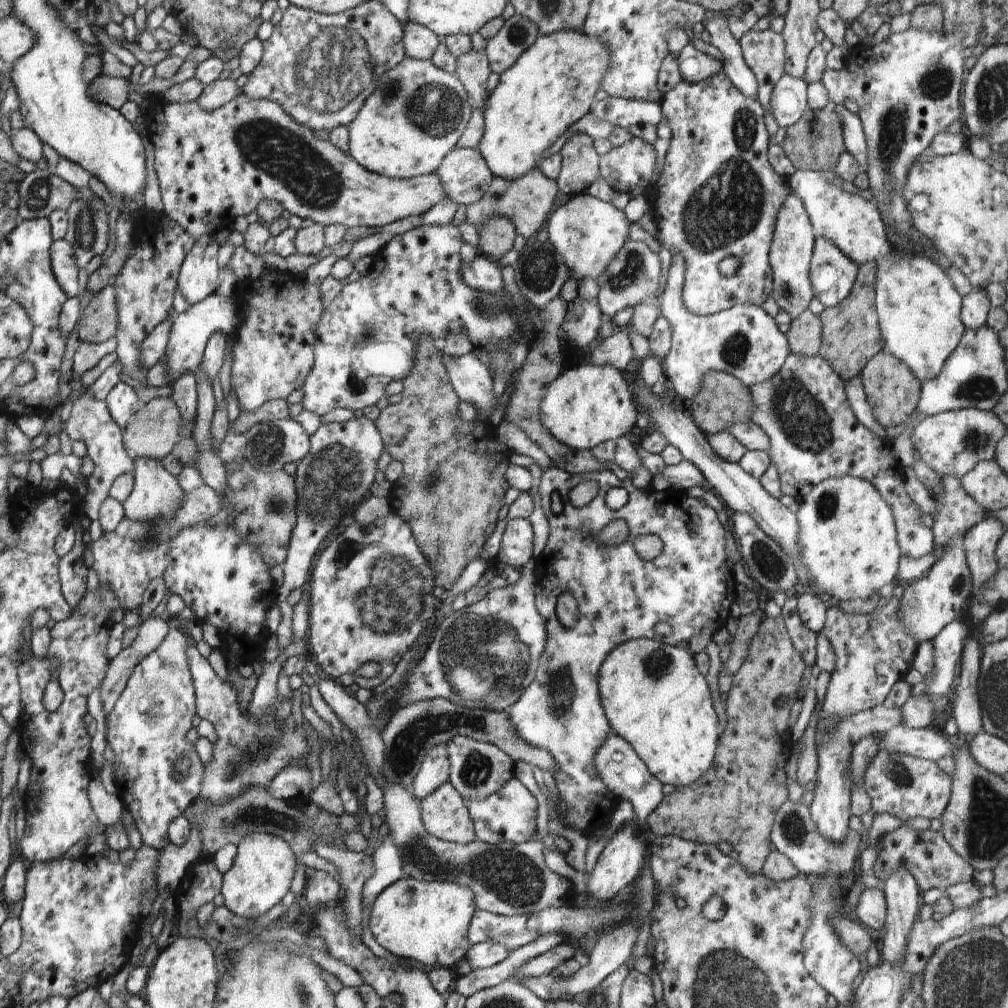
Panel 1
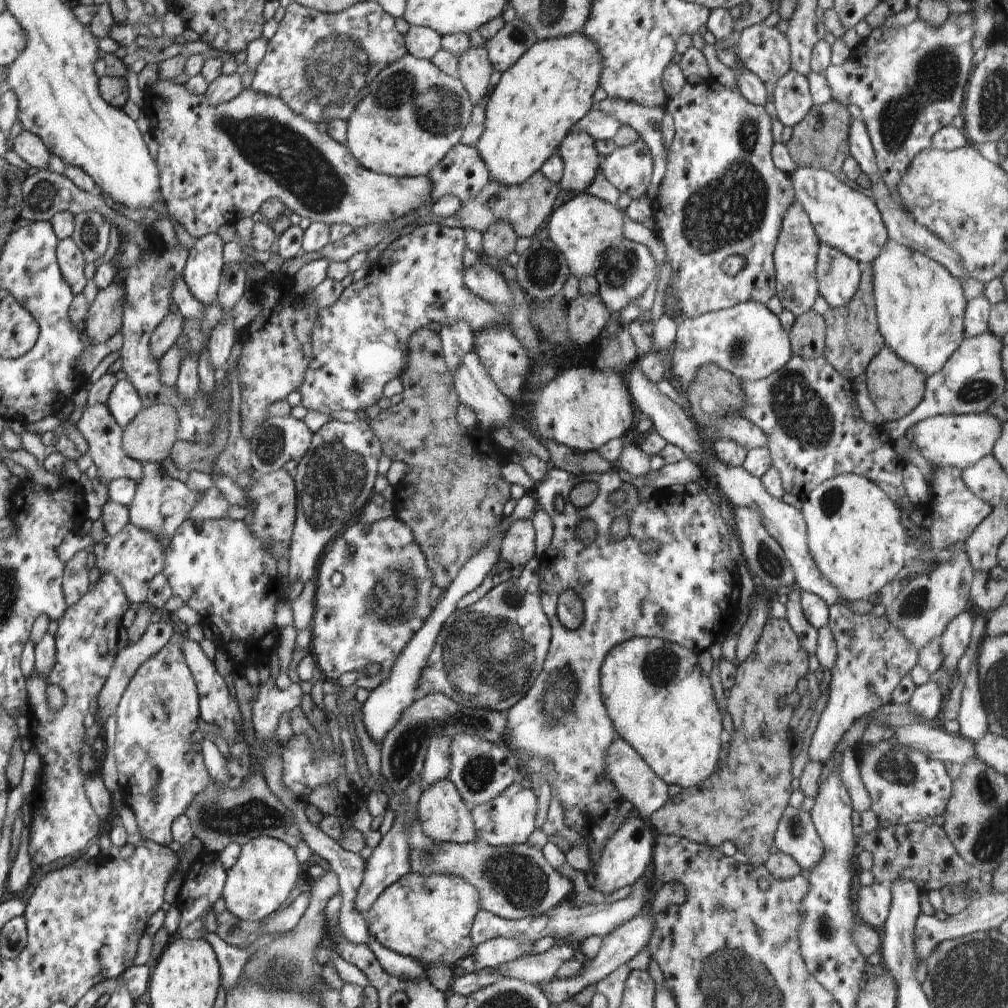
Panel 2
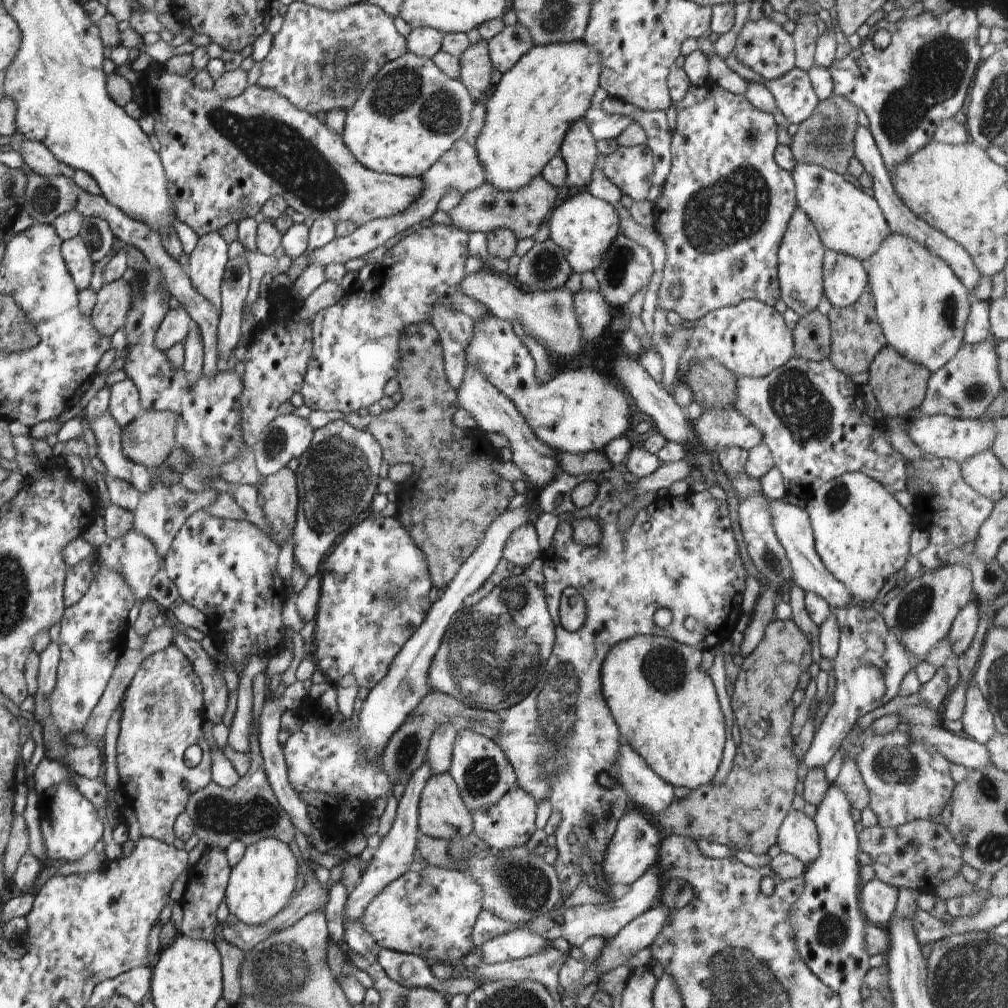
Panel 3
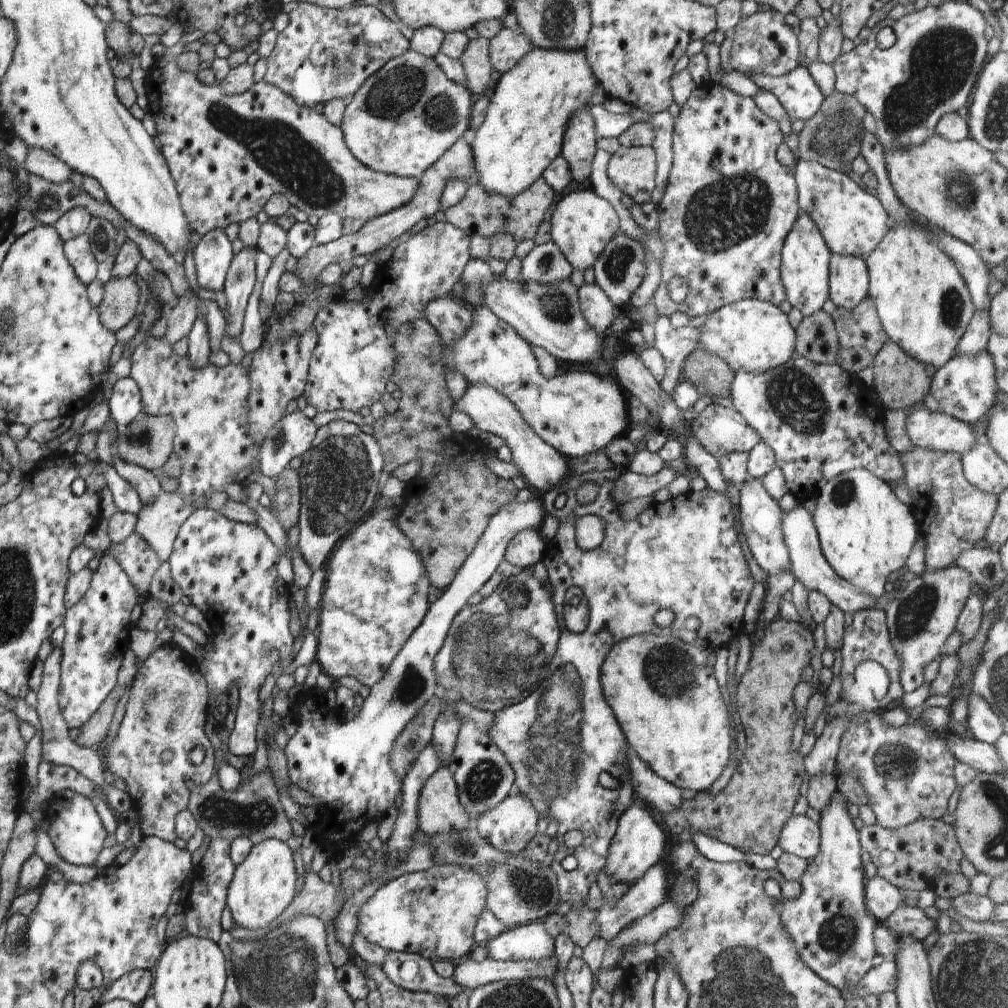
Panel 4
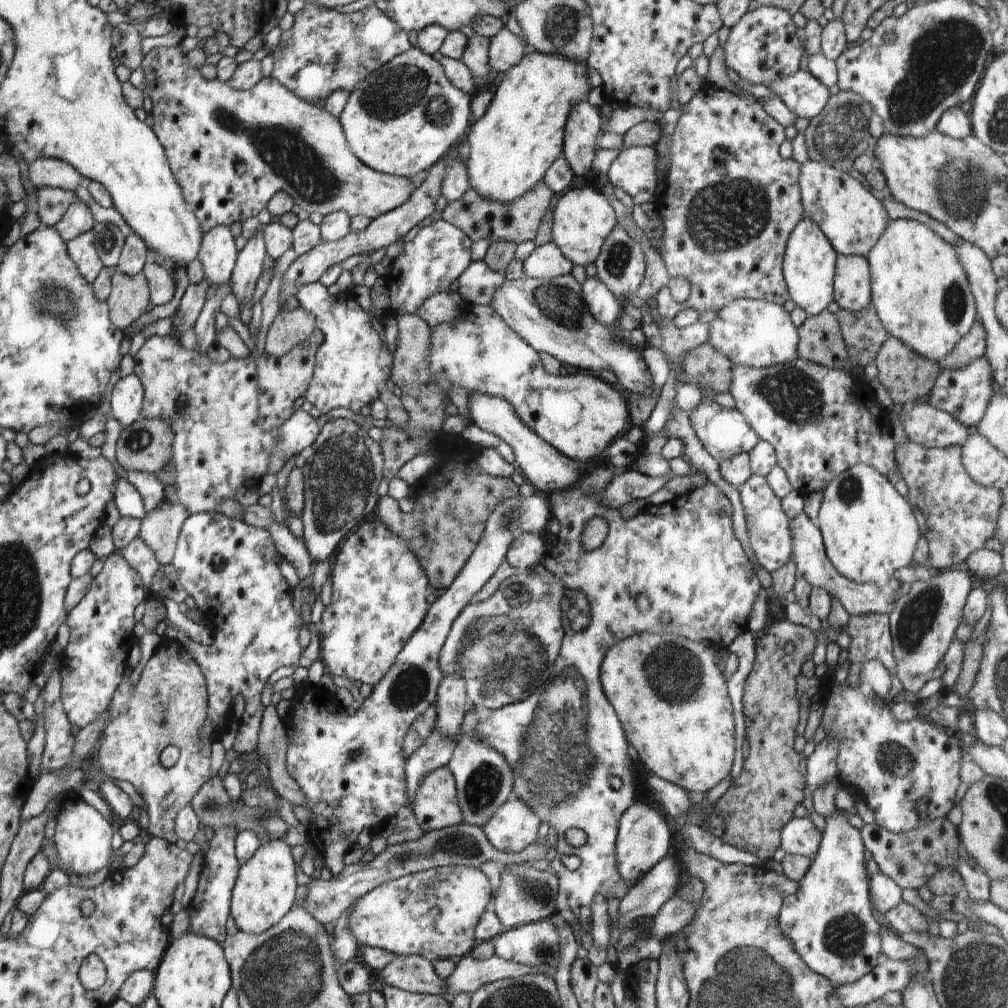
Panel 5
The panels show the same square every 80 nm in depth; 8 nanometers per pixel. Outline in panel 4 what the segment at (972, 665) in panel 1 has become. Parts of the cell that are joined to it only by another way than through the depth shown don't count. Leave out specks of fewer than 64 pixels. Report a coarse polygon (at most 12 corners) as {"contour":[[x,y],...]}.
{"contour":[[968,691],[968,734],[993,745],[1004,733],[984,698]]}

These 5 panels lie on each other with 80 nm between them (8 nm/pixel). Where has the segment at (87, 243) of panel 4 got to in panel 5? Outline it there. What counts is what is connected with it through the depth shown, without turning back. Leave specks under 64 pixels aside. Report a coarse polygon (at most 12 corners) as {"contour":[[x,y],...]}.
{"contour":[[93,231],[66,243],[69,255],[89,283],[103,262]]}

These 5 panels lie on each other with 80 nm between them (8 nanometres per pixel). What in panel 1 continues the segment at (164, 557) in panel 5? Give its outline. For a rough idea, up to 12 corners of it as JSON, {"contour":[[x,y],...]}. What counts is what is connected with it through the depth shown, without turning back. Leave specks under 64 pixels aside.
{"contour":[[134,460],[126,518],[170,520],[184,498],[158,460]]}

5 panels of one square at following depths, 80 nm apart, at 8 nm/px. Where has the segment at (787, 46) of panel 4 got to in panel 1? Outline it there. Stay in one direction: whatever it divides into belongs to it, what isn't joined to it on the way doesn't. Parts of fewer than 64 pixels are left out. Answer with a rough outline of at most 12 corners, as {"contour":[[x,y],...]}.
{"contour":[[750,30],[739,44],[766,111],[785,73],[784,38]]}

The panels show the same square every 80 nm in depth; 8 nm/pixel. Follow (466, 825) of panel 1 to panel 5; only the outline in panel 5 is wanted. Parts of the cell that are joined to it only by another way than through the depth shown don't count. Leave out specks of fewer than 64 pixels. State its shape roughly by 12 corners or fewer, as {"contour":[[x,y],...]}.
{"contour":[[448,766],[423,778],[410,806],[424,833],[463,822]]}

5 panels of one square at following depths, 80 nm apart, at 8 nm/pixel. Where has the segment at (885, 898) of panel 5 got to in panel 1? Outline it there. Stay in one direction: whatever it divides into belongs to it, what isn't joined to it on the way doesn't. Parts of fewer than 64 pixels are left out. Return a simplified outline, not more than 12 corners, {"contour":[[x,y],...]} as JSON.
{"contour":[[882,886],[865,889],[856,916],[877,937],[887,920]]}

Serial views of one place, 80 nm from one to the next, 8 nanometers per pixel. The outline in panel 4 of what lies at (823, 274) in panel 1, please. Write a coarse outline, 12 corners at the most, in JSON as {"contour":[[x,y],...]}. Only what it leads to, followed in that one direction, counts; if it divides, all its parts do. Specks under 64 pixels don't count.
{"contour":[[832,253],[829,298],[852,310],[868,295],[864,258]]}

